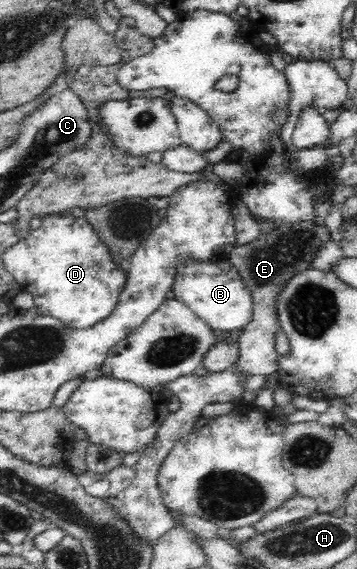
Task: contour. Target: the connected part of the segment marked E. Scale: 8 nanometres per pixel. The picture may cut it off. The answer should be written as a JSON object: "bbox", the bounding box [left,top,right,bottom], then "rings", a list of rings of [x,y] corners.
{"bbox":[225,218,331,376],"rings":[[[314,218],[291,222],[278,220],[267,232],[242,247],[234,247],[225,256],[250,290],[254,301],[252,321],[242,330],[238,341],[240,357],[234,367],[240,372],[264,376],[278,371],[281,357],[276,349],[276,333],[281,328],[277,307],[279,295],[292,277],[313,268],[312,261],[316,259],[318,249],[328,241],[331,241],[330,229],[325,221]]]}

